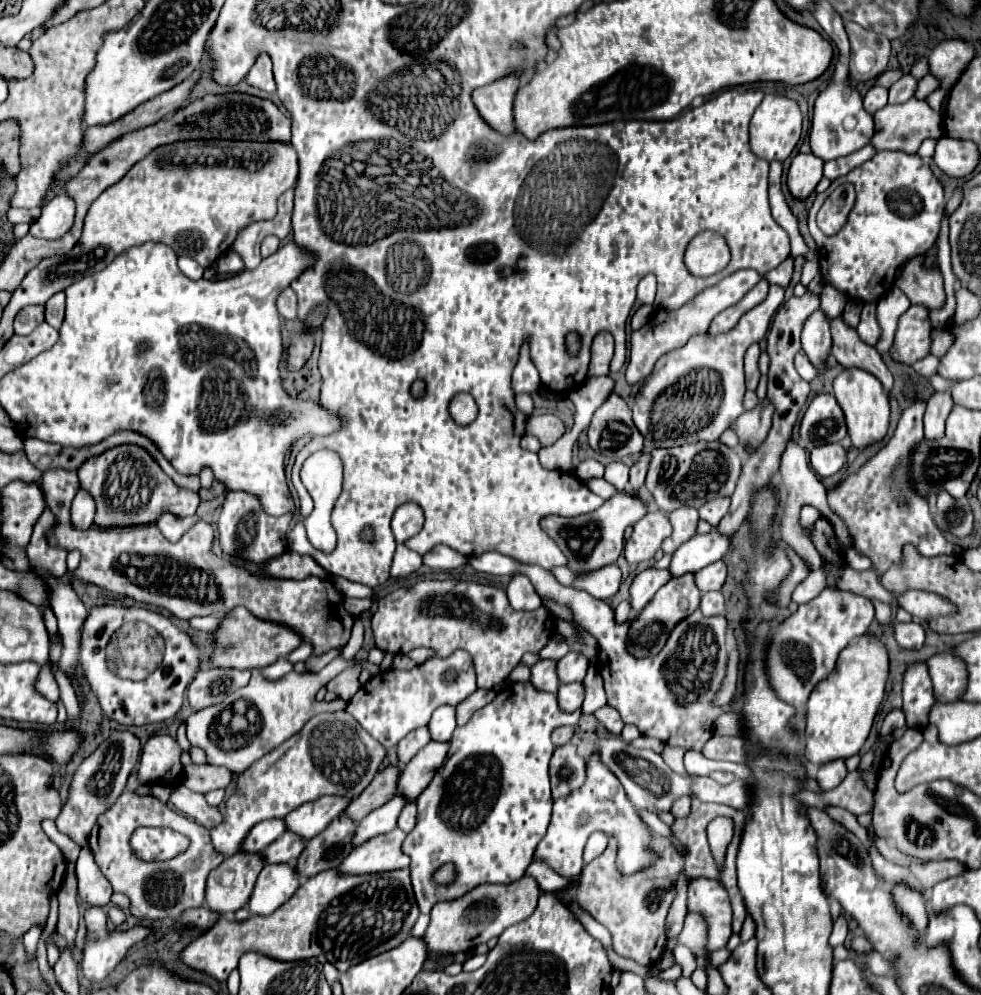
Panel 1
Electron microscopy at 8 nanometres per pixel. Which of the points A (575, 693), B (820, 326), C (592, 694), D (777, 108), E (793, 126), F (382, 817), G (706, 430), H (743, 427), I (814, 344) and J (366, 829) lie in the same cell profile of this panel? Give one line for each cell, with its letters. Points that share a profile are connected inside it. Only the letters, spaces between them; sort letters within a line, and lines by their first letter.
A
B I
C
D E
F J
G
H

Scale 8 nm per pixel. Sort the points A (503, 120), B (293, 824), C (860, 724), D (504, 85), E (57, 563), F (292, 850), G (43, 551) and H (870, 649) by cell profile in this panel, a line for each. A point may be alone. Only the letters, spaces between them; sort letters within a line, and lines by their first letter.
A D
B
C H
E G
F

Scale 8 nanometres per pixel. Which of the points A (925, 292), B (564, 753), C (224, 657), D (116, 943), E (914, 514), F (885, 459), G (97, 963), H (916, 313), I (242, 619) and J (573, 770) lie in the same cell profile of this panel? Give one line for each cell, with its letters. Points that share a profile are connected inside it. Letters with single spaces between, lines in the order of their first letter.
A
B J
C I
D G
E F
H

